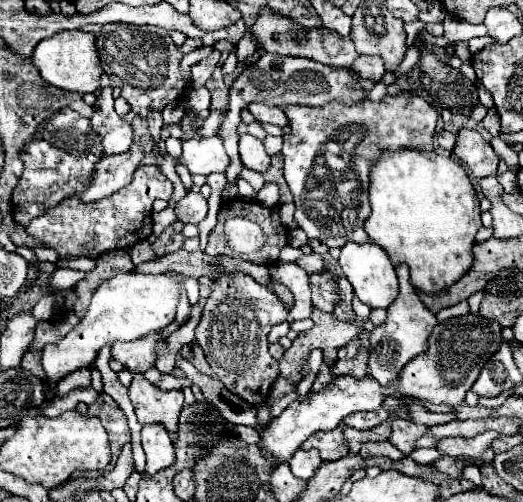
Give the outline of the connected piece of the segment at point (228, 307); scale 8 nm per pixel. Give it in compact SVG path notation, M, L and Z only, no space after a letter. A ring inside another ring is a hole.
M241 272L217 278L217 286L203 308L201 322L195 328L195 338L223 386L249 404L265 402L279 374L277 360L269 354L267 334L271 326L285 322L285 318L285 304L263 284L257 284L251 276Z

